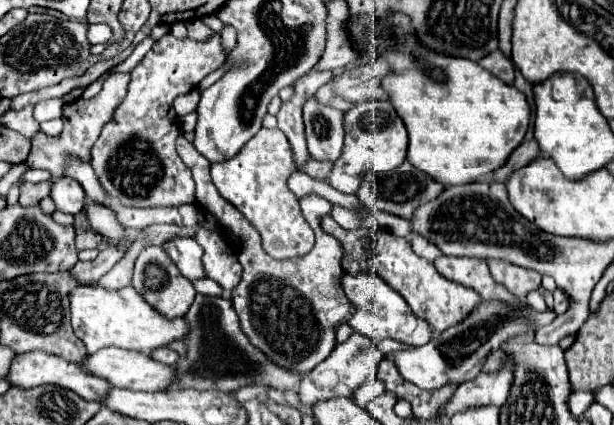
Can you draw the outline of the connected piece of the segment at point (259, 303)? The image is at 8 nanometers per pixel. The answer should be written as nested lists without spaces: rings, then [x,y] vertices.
[[[182,134],[176,140],[176,150],[196,180],[196,204],[210,212],[218,226],[234,238],[236,256],[242,264],[242,280],[232,290],[232,304],[240,316],[242,330],[250,336],[250,342],[268,354],[276,364],[296,372],[312,370],[334,350],[336,328],[346,324],[352,316],[352,306],[342,292],[342,244],[338,238],[320,228],[320,218],[332,210],[332,204],[320,196],[302,196],[300,208],[316,234],[316,244],[306,256],[298,256],[294,260],[274,260],[262,248],[258,230],[238,212],[238,208],[232,208],[228,200],[218,196],[218,190],[210,180],[210,162],[190,142],[186,142]]]

